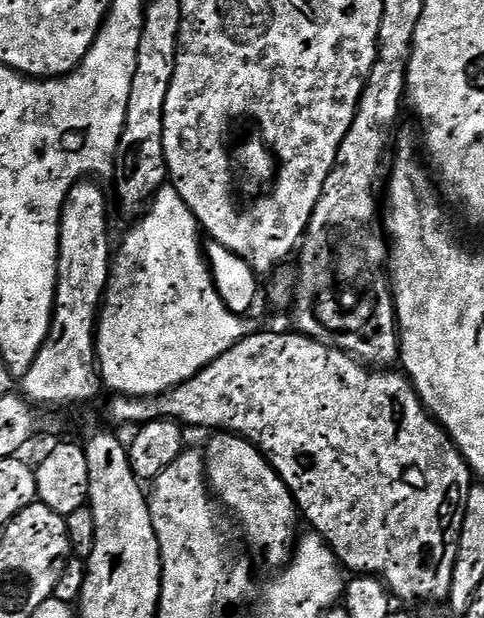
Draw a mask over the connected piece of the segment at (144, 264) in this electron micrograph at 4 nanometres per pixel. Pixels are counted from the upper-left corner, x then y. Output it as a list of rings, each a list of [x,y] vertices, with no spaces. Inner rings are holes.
[[[172,185],[163,186],[154,195],[154,199],[148,203],[148,209],[142,216],[143,218],[135,224],[134,231],[123,240],[122,247],[119,250],[117,247],[116,257],[112,262],[110,284],[106,288],[104,305],[101,307],[96,327],[96,366],[100,371],[100,378],[105,389],[107,386],[108,389],[114,390],[110,392],[115,395],[139,400],[157,398],[159,394],[166,394],[170,390],[176,389],[180,384],[192,380],[192,376],[196,376],[208,364],[212,364],[220,356],[224,356],[224,352],[231,350],[241,338],[245,338],[252,330],[252,326],[246,323],[247,319],[243,315],[233,314],[224,304],[224,300],[214,283],[214,276],[210,273],[210,264],[204,249],[204,241],[202,242],[202,238],[204,239],[203,231],[199,227],[192,208],[188,208],[188,204],[184,204],[184,200],[180,200],[180,192],[176,192],[176,188]]]

